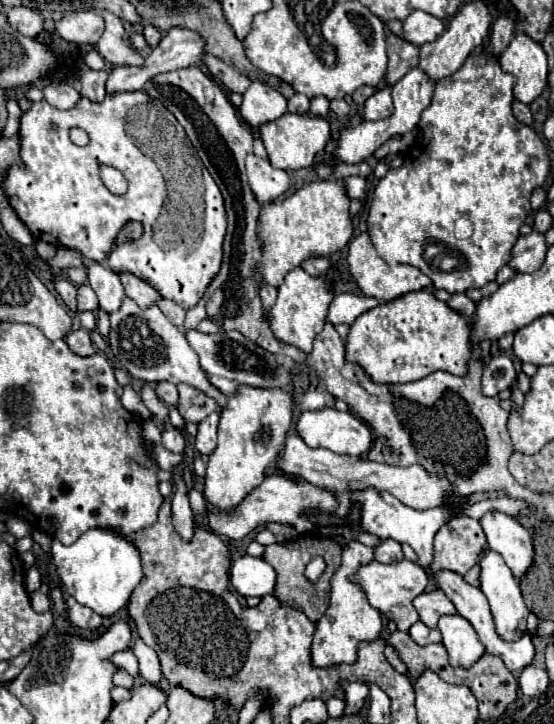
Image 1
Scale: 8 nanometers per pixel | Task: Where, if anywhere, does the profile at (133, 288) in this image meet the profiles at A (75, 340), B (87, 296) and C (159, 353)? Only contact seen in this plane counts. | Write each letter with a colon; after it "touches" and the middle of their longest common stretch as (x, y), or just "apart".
A: apart
B: apart
C: touches (137, 303)

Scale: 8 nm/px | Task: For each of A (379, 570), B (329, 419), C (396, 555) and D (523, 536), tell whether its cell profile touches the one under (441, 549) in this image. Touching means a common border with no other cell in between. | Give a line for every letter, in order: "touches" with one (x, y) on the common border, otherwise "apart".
A: touches (427, 575)
B: apart
C: apart
D: touches (484, 532)

